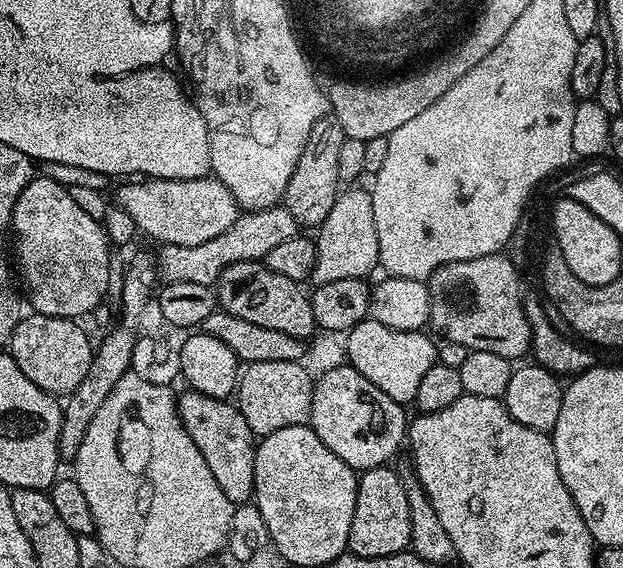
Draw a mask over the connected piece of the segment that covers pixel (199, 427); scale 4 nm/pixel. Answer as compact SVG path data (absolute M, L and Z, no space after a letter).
M184 390L184 393L179 393L176 402L176 412L180 415L180 421L182 426L186 430L186 434L190 434L190 442L194 442L194 446L198 446L198 450L202 450L202 458L206 458L206 466L210 466L210 474L214 474L214 479L218 481L218 486L222 486L222 494L226 494L226 498L230 498L230 502L233 506L240 506L243 500L251 501L254 496L254 458L256 457L257 441L252 435L250 426L246 426L246 418L242 418L239 407L235 403L229 402L227 399L219 400L213 396L207 396L201 392L194 392L191 390Z

